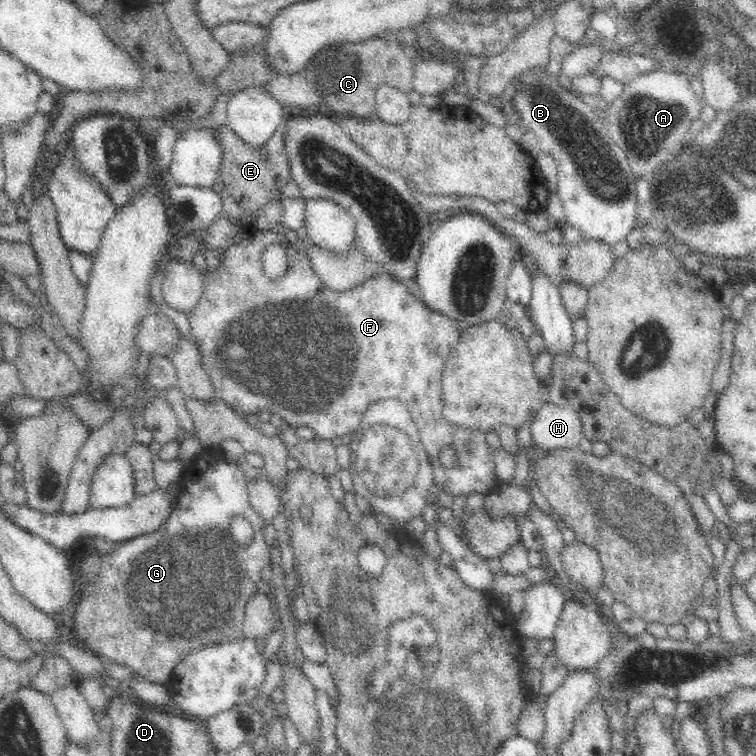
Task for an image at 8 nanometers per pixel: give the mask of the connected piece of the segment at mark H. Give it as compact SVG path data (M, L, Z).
M554 402L544 403L532 429L532 444L542 453L573 449L584 438L583 423L578 411Z

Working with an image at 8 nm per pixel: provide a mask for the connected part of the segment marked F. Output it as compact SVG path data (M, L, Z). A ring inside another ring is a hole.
M255 230L224 250L220 264L213 271L208 270L204 273L203 288L201 291L202 294L196 306L186 313L190 324L190 332L199 350L200 364L203 366L204 372L209 376L213 392L215 392L215 398L222 399L224 404L226 404L228 408L233 409L234 413L240 419L246 419L247 416L258 415L260 412L269 412L272 413L273 416L279 416L281 420L284 420L288 425L292 426L292 428L309 427L320 440L333 441L334 438L342 439L346 436L352 437L354 433L361 431L362 418L367 414L366 410L368 410L372 404L376 404L376 402L380 402L380 400L386 400L386 398L390 398L390 400L396 398L396 400L404 402L404 406L406 406L408 413L410 413L412 420L414 420L416 431L418 431L420 441L424 446L424 451L427 453L433 469L434 483L440 487L440 489L456 497L460 496L460 494L488 494L496 488L497 473L495 470L494 451L491 445L486 441L485 434L482 433L481 430L470 430L466 427L459 428L444 417L442 376L444 365L460 338L460 329L456 321L453 321L450 317L446 316L446 314L430 309L428 305L424 304L424 301L412 294L407 285L395 281L387 273L378 273L365 278L362 282L359 282L356 286L348 290L342 292L330 290L316 276L316 273L311 267L311 262L308 260L308 255L304 253L304 250L292 248L292 243L286 240L284 233L281 232L278 234L275 230ZM270 244L281 246L285 250L287 258L284 274L276 278L266 275L264 267L262 267L264 250L266 250L266 247L270 246ZM284 362L294 362L294 370L292 370L290 366L286 366ZM471 441L473 443L473 452L468 452L468 444L471 444ZM445 449L452 449L452 451L456 453L454 466L445 466L443 462L441 462L441 453Z

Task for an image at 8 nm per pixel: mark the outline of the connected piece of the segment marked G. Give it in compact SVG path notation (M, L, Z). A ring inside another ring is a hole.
M216 451L202 452L192 464L186 466L186 470L180 480L182 481L184 491L181 502L176 508L176 511L172 513L172 518L164 526L160 526L160 530L156 530L154 534L145 535L144 537L140 536L138 539L116 543L112 552L99 554L98 552L91 553L88 551L88 556L73 561L74 566L76 566L75 584L78 585L78 592L77 599L69 615L69 621L72 626L72 634L74 635L75 641L80 641L82 644L86 642L86 648L107 663L128 667L134 670L144 680L163 686L169 684L173 666L179 656L186 654L192 649L212 646L212 644L219 643L220 641L232 640L233 638L243 636L244 607L246 601L252 593L257 591L258 583L260 583L262 577L262 568L271 562L271 552L264 542L262 533L263 518L260 518L260 515L256 514L252 509L247 492L248 481L246 476L244 476L244 472L239 467L226 461ZM234 515L246 517L254 528L255 538L252 540L252 545L246 546L246 548L236 546L230 538L228 521Z

